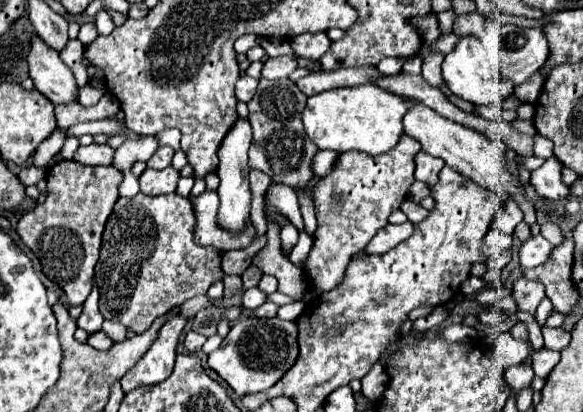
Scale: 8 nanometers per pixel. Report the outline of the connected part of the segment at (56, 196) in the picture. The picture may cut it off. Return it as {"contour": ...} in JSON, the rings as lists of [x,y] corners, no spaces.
{"contour":[[[59,162],[47,170],[47,198],[45,202],[37,202],[29,214],[23,214],[17,224],[17,234],[21,242],[31,248],[31,252],[39,258],[43,274],[61,286],[67,296],[69,306],[81,306],[91,292],[93,286],[93,268],[99,258],[101,234],[103,226],[113,210],[115,200],[119,198],[117,184],[121,182],[121,172],[115,166],[83,166],[79,162]]]}

